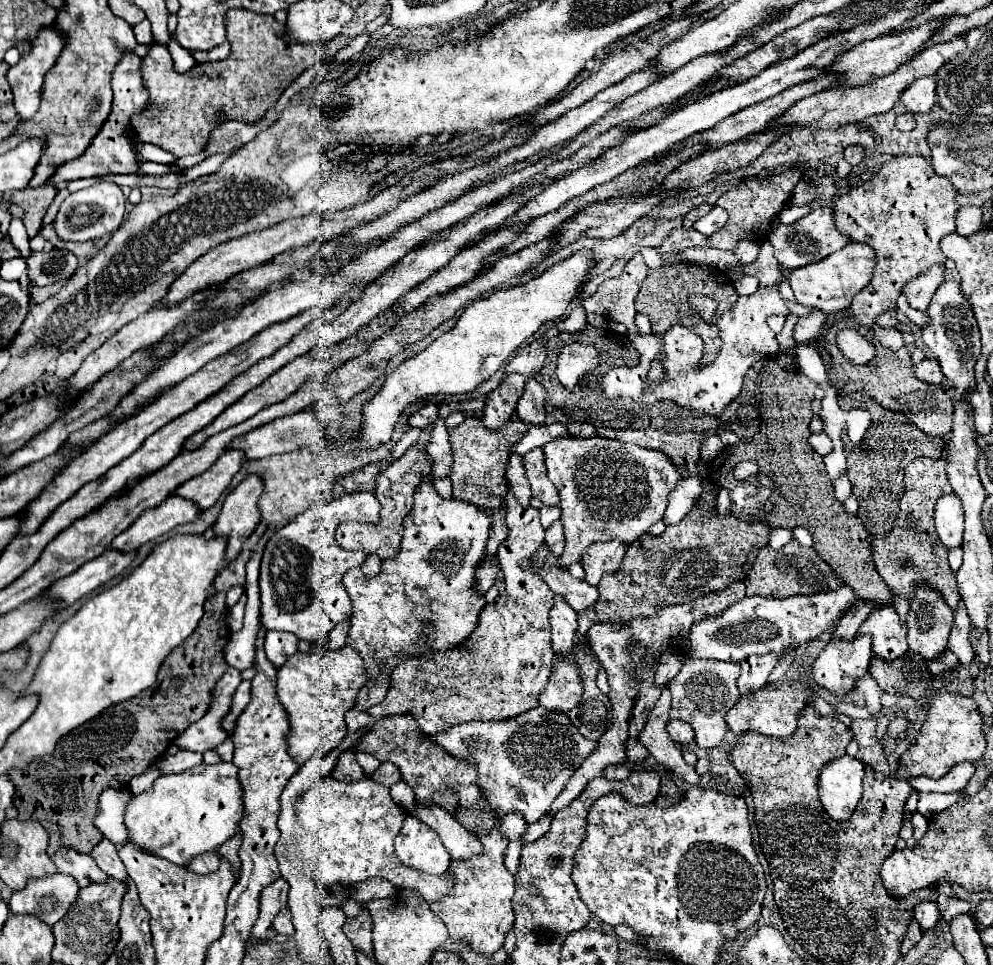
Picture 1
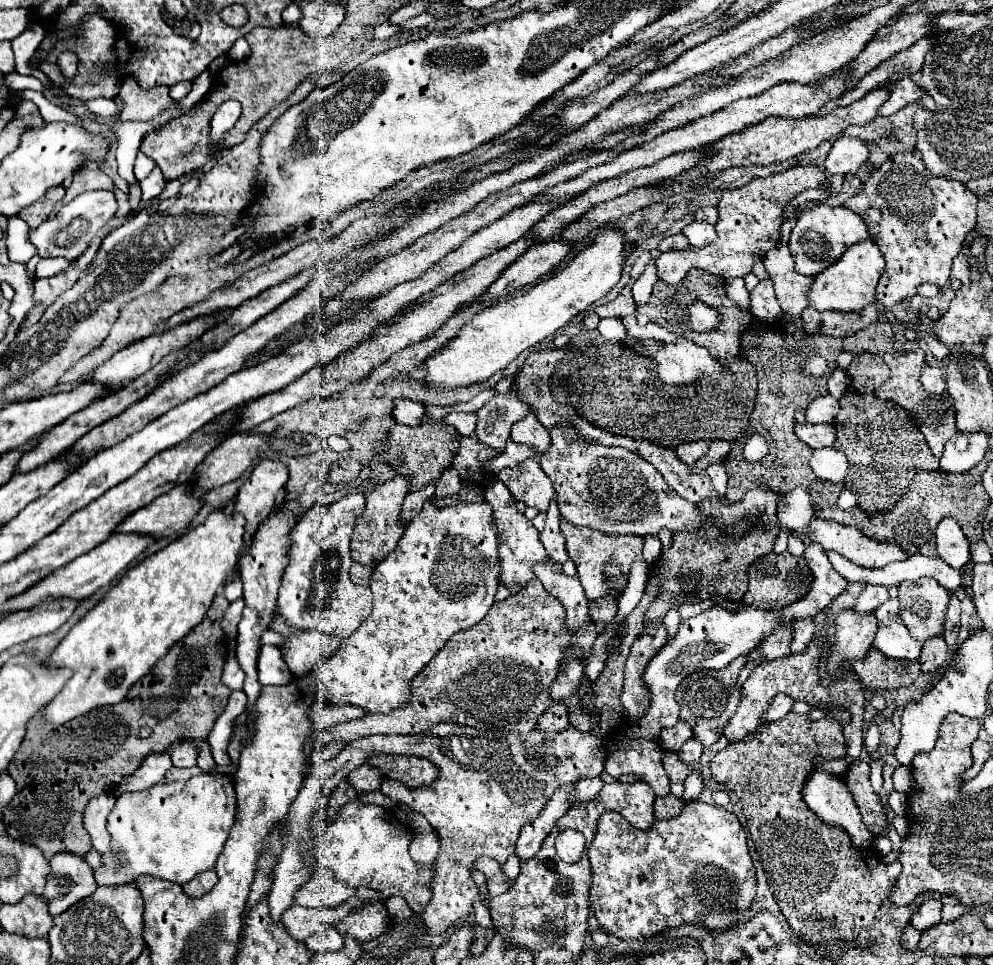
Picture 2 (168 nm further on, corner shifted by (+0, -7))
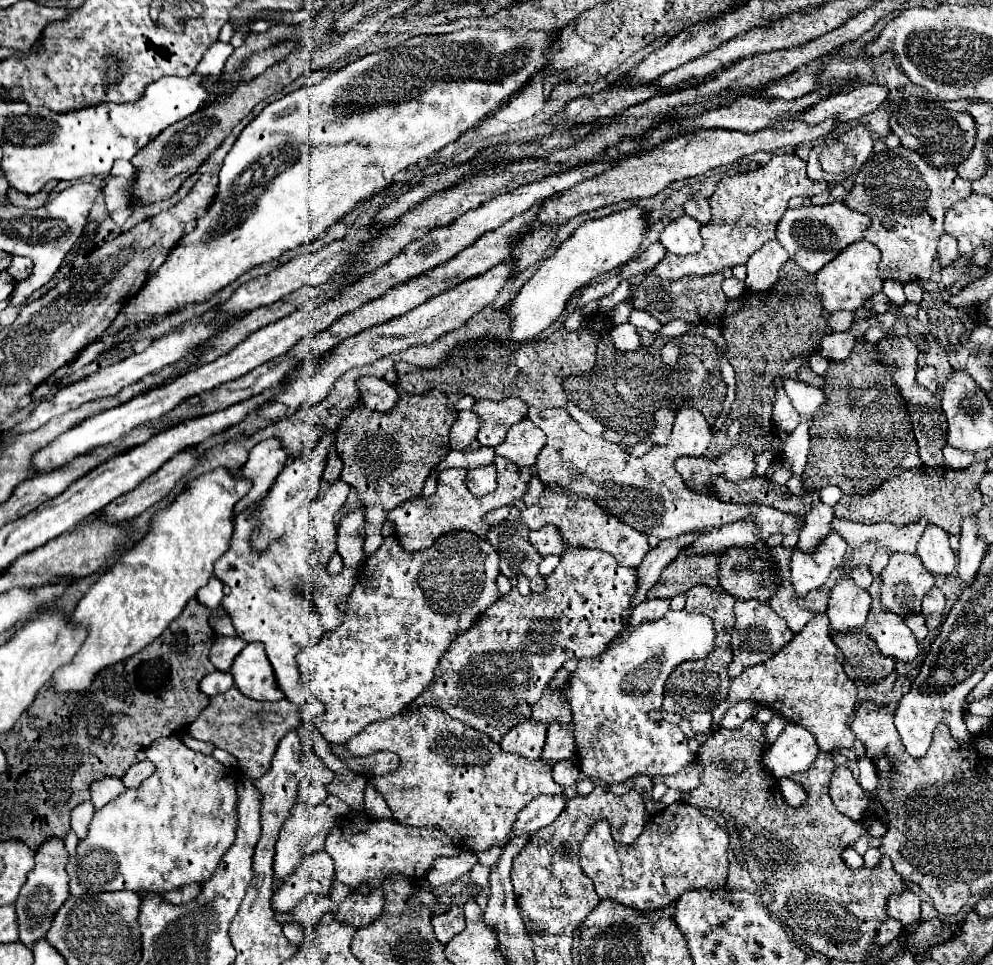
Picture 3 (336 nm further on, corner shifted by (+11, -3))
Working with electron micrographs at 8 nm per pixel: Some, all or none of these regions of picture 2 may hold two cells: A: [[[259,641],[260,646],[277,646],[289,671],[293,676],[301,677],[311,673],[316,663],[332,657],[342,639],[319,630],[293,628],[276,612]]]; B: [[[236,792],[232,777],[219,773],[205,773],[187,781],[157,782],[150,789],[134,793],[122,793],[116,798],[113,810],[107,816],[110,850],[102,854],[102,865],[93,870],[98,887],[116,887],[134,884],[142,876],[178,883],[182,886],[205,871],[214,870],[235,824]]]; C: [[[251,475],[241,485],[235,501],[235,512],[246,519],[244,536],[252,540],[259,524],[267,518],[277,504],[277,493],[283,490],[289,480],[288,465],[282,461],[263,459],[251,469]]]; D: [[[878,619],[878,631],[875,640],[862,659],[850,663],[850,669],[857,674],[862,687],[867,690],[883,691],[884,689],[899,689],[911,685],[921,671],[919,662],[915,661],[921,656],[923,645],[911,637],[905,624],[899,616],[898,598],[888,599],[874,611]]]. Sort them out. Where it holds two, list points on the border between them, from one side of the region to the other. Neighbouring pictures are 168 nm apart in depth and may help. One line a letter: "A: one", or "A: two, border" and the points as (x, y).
A: two, border (266, 629), (277, 632), (283, 637), (284, 639), (278, 647)
B: one
C: one
D: two, border (871, 646), (878, 648), (891, 658), (911, 659), (914, 661)

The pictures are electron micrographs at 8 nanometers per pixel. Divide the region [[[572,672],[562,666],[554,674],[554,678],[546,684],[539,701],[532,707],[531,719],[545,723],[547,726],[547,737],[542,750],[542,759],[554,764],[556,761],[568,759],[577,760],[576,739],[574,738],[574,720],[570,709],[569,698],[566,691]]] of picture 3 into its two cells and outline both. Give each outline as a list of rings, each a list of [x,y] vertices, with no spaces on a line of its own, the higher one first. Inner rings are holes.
[[[562,666],[554,674],[554,678],[546,684],[539,701],[532,707],[531,719],[545,723],[558,720],[560,723],[568,723],[573,720],[569,698],[566,691],[572,672]]]
[[[555,720],[547,725],[547,737],[542,750],[542,759],[554,764],[556,761],[577,760],[574,720],[560,723]]]

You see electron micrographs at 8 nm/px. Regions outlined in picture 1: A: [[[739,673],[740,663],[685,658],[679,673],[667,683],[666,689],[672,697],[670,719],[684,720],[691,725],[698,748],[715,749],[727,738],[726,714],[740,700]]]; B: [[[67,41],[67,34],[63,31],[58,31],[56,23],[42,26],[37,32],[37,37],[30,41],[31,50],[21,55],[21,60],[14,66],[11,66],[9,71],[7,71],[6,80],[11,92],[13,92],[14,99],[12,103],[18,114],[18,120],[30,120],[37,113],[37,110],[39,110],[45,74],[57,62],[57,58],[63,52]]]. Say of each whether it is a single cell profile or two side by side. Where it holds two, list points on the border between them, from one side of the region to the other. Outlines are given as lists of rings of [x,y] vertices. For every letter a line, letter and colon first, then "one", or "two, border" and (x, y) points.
A: one
B: one

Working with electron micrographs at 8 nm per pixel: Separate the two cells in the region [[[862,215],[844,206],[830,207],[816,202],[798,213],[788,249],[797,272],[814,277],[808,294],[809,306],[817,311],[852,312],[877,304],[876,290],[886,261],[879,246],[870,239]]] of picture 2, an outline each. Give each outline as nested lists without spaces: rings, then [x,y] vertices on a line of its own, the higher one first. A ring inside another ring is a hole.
[[[816,202],[805,211],[798,213],[797,222],[791,230],[788,241],[788,249],[794,259],[797,272],[806,276],[817,276],[836,264],[852,245],[867,241],[870,236],[861,216],[844,206],[830,207],[823,202]]]
[[[872,239],[852,245],[848,252],[841,256],[836,264],[825,269],[825,272],[814,276],[814,283],[808,294],[809,306],[817,311],[852,312],[861,311],[865,307],[877,304],[876,290],[881,274],[884,273],[886,261],[879,246]]]

